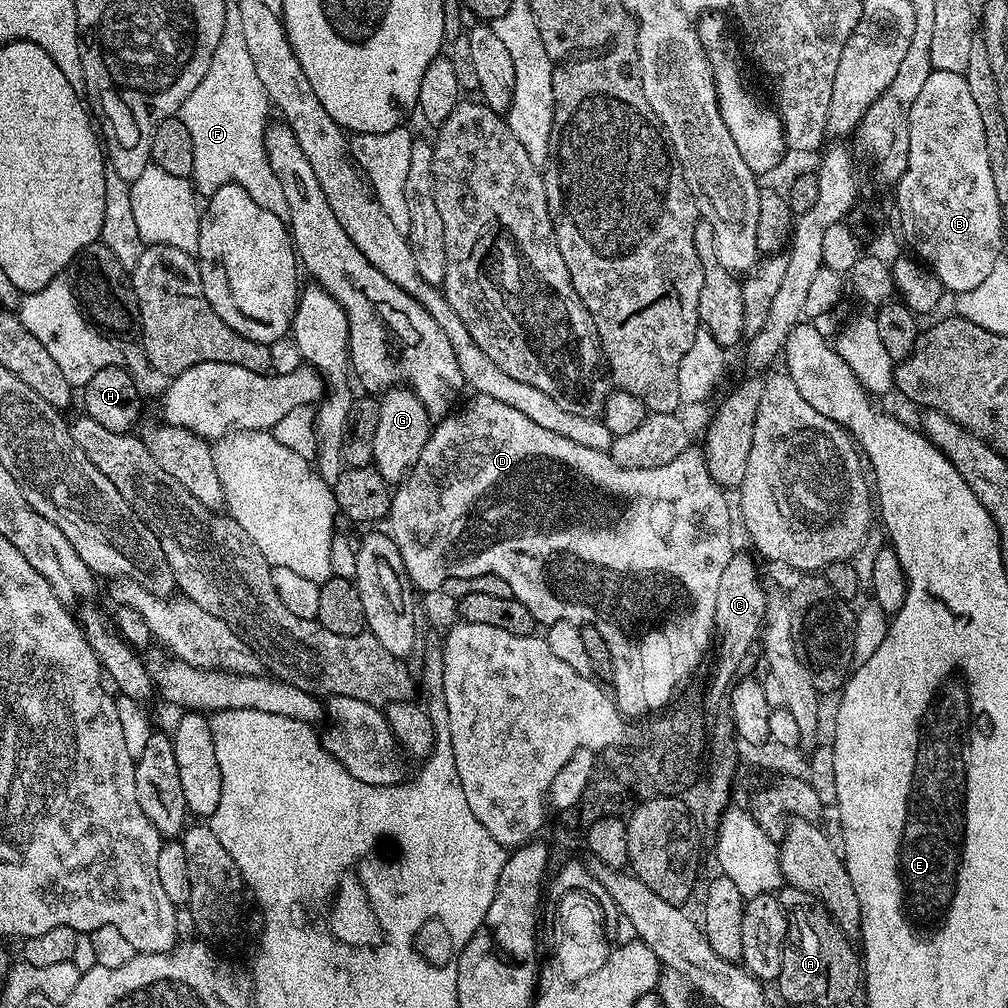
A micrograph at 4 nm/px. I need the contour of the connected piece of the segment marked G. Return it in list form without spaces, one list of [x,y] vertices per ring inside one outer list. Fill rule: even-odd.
[[[397,386],[388,389],[379,397],[378,426],[374,429],[374,454],[372,464],[382,474],[382,478],[390,486],[395,486],[410,474],[414,462],[418,462],[418,454],[422,454],[422,446],[426,446],[428,435],[434,427],[426,406],[406,387]]]

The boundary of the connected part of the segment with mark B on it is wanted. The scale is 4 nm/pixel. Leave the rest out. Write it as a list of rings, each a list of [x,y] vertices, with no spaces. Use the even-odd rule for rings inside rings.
[[[950,70],[932,71],[930,78],[926,78],[925,84],[922,85],[922,91],[918,93],[918,98],[914,98],[914,106],[910,106],[908,129],[910,130],[908,165],[902,174],[902,178],[895,181],[894,184],[894,188],[896,188],[896,208],[900,211],[900,228],[904,231],[909,246],[913,248],[911,251],[927,267],[932,269],[932,273],[942,282],[945,290],[952,294],[974,290],[974,286],[980,285],[990,275],[990,270],[994,270],[994,262],[1002,259],[1003,252],[1000,251],[1004,248],[1004,224],[1006,224],[1006,218],[1000,209],[998,189],[994,186],[994,173],[990,170],[990,150],[986,150],[986,130],[982,127],[982,117],[978,111],[978,106],[974,103],[973,96],[970,95],[970,86],[966,86],[966,78],[962,72],[951,72]]]

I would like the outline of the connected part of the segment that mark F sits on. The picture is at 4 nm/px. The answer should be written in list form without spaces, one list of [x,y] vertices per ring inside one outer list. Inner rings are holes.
[[[229,7],[222,42],[218,42],[218,50],[214,50],[210,70],[206,70],[206,78],[198,82],[190,98],[182,102],[178,113],[194,142],[194,170],[190,179],[197,193],[211,194],[226,184],[246,186],[246,120],[262,116],[262,110],[248,108],[262,108],[268,103],[266,90],[262,90],[262,81],[254,71],[254,61],[250,59],[246,37],[242,34],[242,18],[236,7]]]

